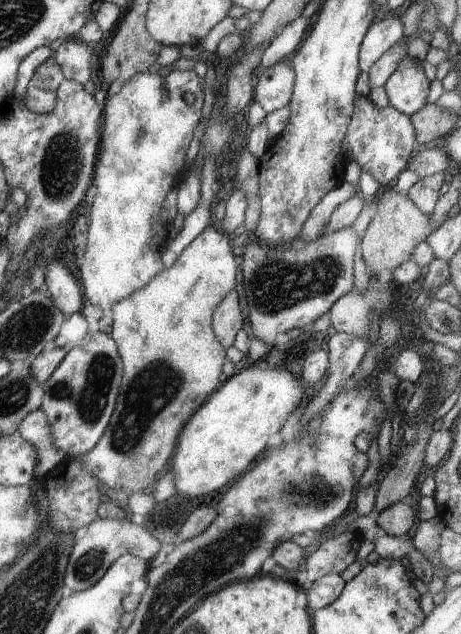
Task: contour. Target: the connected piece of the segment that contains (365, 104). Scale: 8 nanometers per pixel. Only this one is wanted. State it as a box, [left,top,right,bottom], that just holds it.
[346,95,418,189]

